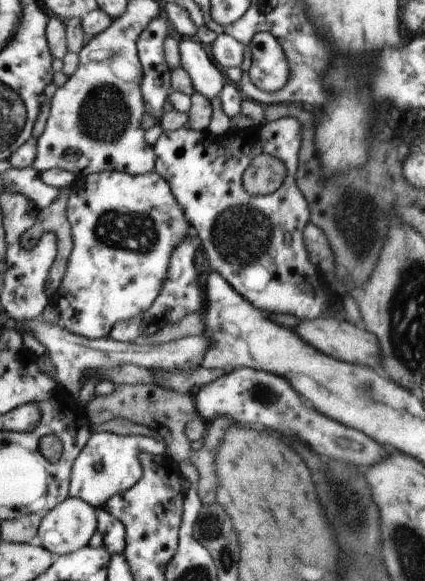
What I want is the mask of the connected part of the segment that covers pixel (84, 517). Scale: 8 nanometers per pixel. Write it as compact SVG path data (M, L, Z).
M66 498L60 504L56 504L46 514L40 514L40 526L38 526L38 540L40 546L52 552L54 556L66 556L72 554L84 546L90 544L90 536L96 532L96 508L80 498Z

